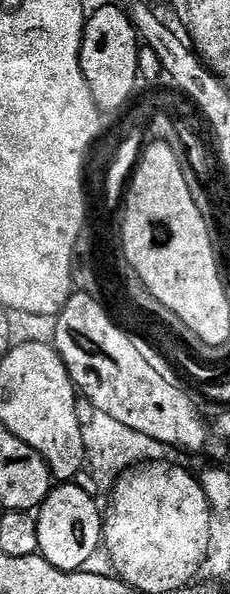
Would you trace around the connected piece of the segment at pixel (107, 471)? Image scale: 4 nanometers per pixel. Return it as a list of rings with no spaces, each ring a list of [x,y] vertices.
[[[78,397],[76,402],[76,413],[79,415],[81,424],[80,433],[83,434],[85,453],[90,469],[97,478],[105,478],[112,481],[121,473],[132,467],[144,466],[148,463],[164,463],[170,459],[171,450],[168,445],[156,442],[148,438],[141,431],[131,430],[129,426],[117,422],[109,414],[101,410],[85,397]]]

